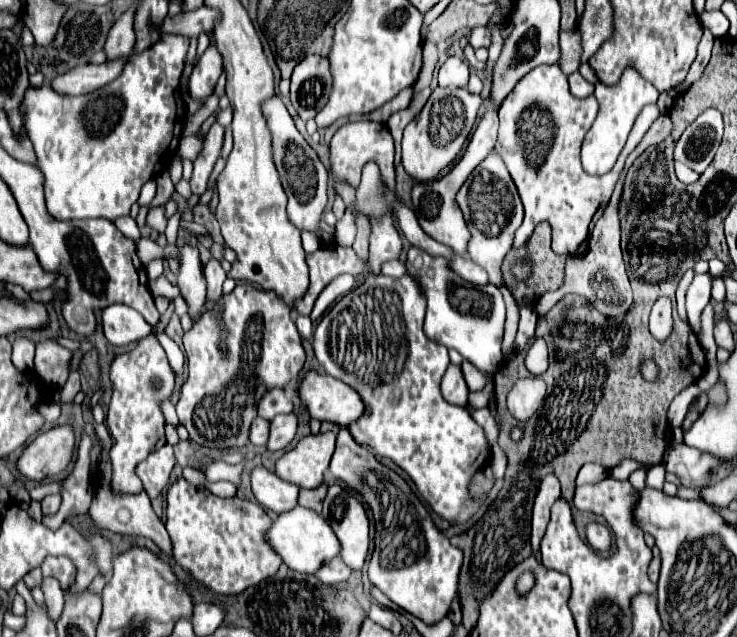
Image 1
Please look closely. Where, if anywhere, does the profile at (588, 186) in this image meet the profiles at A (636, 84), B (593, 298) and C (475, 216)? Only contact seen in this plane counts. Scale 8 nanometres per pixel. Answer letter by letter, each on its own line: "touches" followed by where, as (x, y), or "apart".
A: touches (583, 141)
B: touches (602, 214)
C: touches (517, 193)

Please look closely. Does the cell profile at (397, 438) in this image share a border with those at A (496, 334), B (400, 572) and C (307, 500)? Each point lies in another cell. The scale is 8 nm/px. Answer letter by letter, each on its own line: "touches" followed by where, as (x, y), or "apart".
A: touches (424, 313)
B: touches (360, 444)
C: apart

